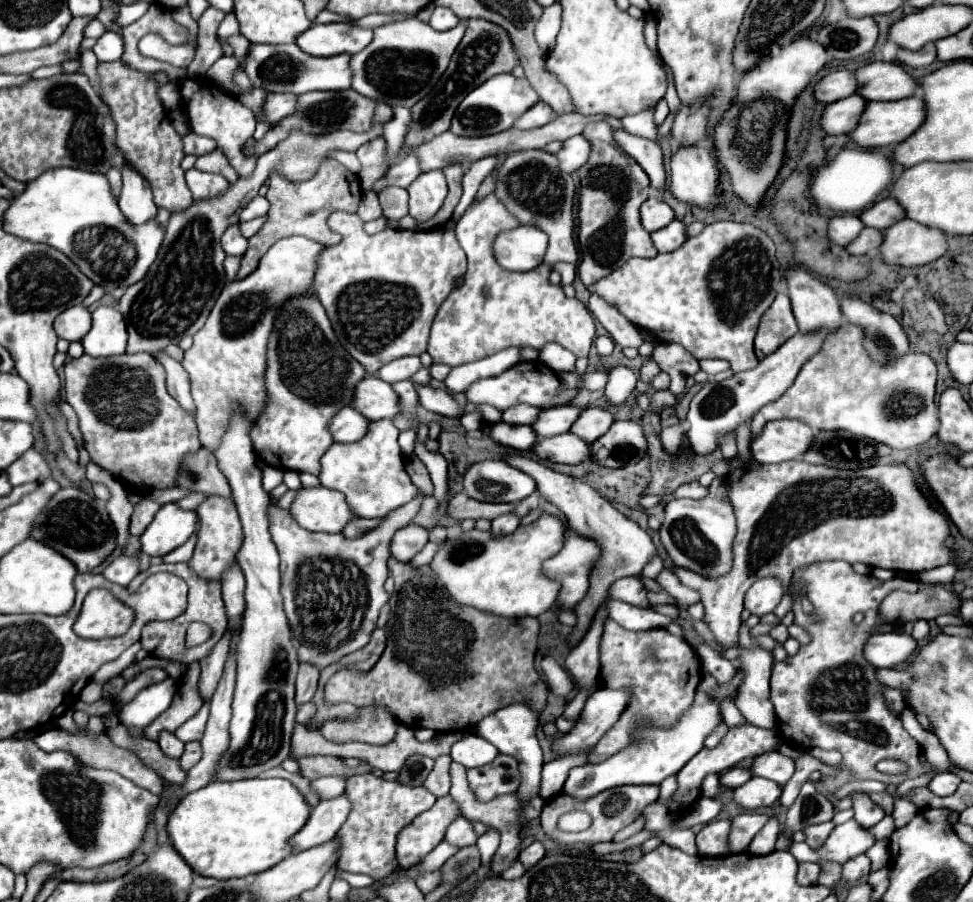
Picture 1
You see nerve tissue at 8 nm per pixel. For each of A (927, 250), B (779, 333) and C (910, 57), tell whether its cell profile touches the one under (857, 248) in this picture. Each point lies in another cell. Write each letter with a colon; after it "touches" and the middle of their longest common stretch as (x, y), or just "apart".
A: touches (882, 242)
B: apart
C: apart

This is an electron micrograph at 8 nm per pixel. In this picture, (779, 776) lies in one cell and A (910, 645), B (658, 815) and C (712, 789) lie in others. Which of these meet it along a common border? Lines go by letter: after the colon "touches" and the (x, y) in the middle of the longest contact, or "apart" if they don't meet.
A: apart
B: touches (762, 754)
C: apart

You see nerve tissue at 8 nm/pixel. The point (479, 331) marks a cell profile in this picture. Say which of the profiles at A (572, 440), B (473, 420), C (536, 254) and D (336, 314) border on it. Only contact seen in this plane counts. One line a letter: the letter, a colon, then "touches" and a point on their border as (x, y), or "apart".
A: apart
B: apart
C: touches (500, 264)
D: touches (435, 317)

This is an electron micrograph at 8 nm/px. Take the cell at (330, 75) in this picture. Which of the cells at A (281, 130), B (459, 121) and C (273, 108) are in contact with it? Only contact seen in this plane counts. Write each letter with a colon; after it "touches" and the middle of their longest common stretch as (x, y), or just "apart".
A: touches (324, 90)
B: apart
C: touches (282, 92)

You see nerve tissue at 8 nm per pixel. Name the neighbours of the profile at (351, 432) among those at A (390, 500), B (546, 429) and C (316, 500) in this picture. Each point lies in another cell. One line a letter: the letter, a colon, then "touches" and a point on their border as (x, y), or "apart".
A: touches (355, 441)
B: apart
C: apart

